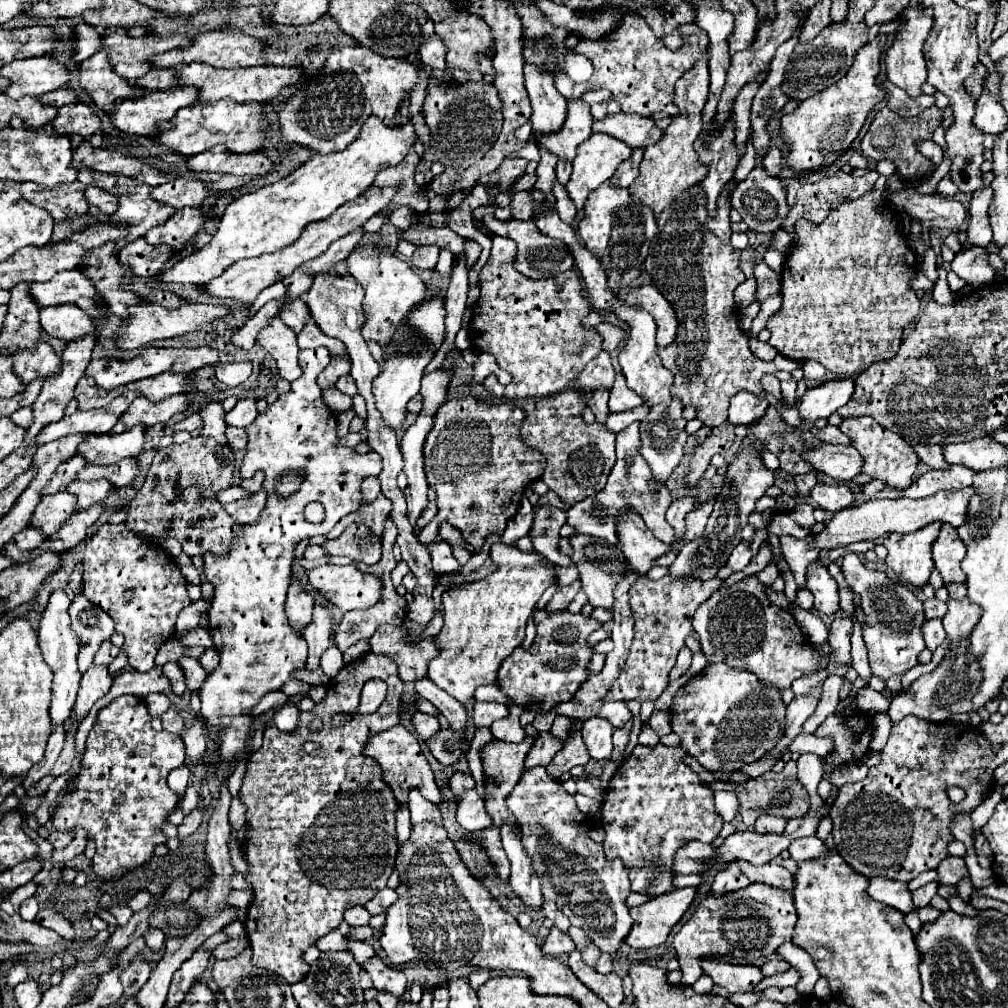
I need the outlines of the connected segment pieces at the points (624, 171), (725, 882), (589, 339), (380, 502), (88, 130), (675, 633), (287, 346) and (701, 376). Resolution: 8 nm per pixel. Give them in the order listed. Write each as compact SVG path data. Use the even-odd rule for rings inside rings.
M636 148L636 150L632 150L632 156L618 166L618 170L612 178L618 186L628 186L634 182L634 178L638 176L638 166L642 162L642 154L644 154L644 148Z
M728 866L728 870L722 870L720 874L716 874L710 892L712 892L712 896L724 896L728 892L742 890L748 884L750 884L748 878L744 878L744 874L740 874L740 870L736 870L736 866Z
M494 236L492 252L480 272L482 292L472 308L468 326L474 350L496 356L498 366L512 374L512 382L502 386L494 374L484 380L488 392L498 398L542 398L558 394L574 384L584 366L594 360L602 342L596 330L582 328L582 318L588 316L590 302L582 294L582 284L576 270L558 274L556 278L530 280L514 270L516 242ZM562 286L562 290L558 290Z
M380 492L378 498L374 502L368 502L368 504L362 504L354 514L348 514L344 516L336 528L326 536L326 538L338 538L352 522L360 522L360 524L366 524L376 536L382 536L382 530L384 530L384 522L388 518L392 510L392 502Z
M82 102L62 106L50 126L56 130L56 134L78 134L94 148L102 146L100 118Z
M640 576L640 582L632 586L630 606L636 618L634 626L634 642L630 646L628 658L620 668L620 676L608 688L606 696L600 702L610 700L656 700L668 686L668 674L676 664L676 656L684 646L684 638L692 632L692 616L696 608L706 601L714 590L724 584L722 578L714 578L712 582L674 582L670 578L660 578L650 582L646 576Z
M272 318L266 328L262 328L256 336L256 344L260 344L278 364L278 372L286 380L300 378L302 370L298 366L298 344L296 334L280 322L280 318Z
M728 182L724 186L718 202L716 202L716 216L710 216L706 212L706 196L704 190L698 184L692 188L684 190L672 206L664 208L658 216L658 232L652 238L652 246L646 258L646 272L652 278L654 286L662 292L662 296L672 304L678 316L678 332L672 344L666 348L658 348L658 356L662 358L662 364L674 372L674 386L672 386L672 396L680 398L684 406L696 406L698 410L698 420L702 420L706 426L714 426L716 420L726 420L728 418L728 400L748 388L754 394L766 396L762 390L760 378L764 374L776 374L778 370L788 370L794 372L796 368L802 366L802 362L788 360L784 356L776 356L772 362L764 362L756 358L750 348L748 348L748 336L742 334L742 328L738 326L738 310L734 302L734 290L738 284L746 280L744 272L740 270L740 250L730 244L730 194L736 188L736 182Z

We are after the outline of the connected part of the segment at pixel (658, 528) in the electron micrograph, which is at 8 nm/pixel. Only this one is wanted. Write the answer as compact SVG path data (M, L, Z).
M638 422L630 424L628 428L624 428L622 432L616 434L616 464L610 472L610 478L606 482L606 488L592 496L592 498L586 498L578 504L574 504L566 514L568 514L568 524L576 528L578 534L588 534L588 536L598 536L598 538L606 538L610 540L612 544L616 544L616 516L622 512L622 510L636 510L648 530L664 544L670 544L672 538L674 538L674 530L672 526L666 522L664 514L668 510L668 506L672 504L672 496L668 492L666 486L662 486L658 492L652 492L650 490L650 470L648 470L648 464L644 460L634 460L638 456L638 448L640 448L640 432L638 432Z

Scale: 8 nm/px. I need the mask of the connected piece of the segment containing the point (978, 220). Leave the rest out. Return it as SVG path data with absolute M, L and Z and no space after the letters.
M992 172L984 174L984 186L978 188L972 194L970 200L970 222L966 230L966 242L964 246L988 246L992 242L992 228L990 228L990 216L988 216L988 204L992 202Z

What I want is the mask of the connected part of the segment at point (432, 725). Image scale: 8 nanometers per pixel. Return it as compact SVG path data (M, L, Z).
M414 712L412 722L414 722L414 728L416 728L420 740L428 740L432 734L436 734L436 730L440 730L440 724L438 724L436 716Z

